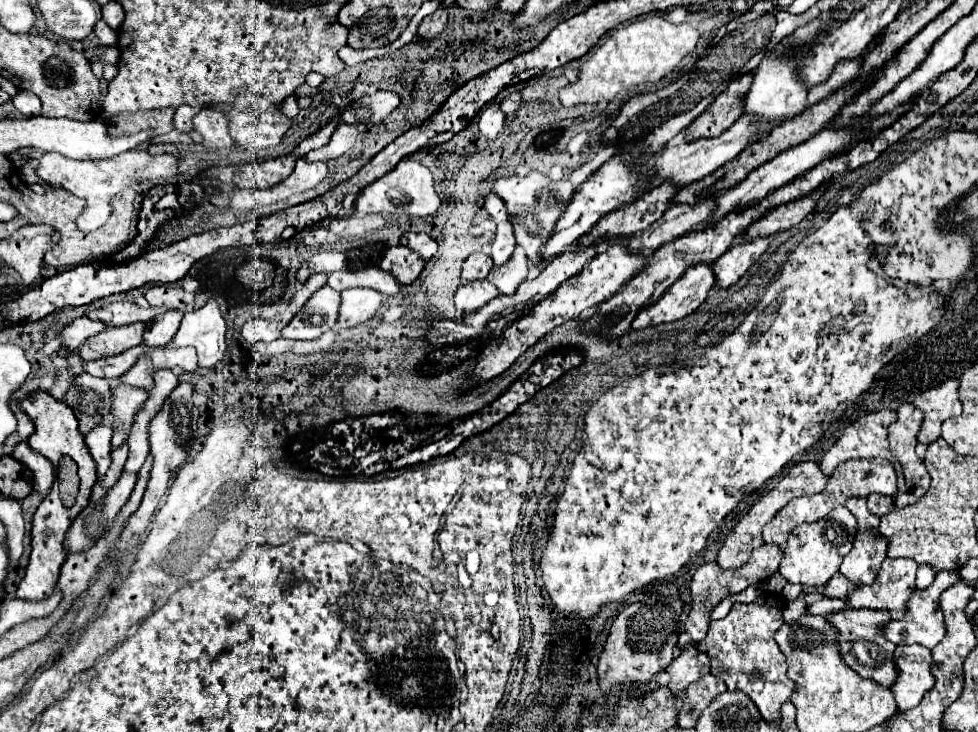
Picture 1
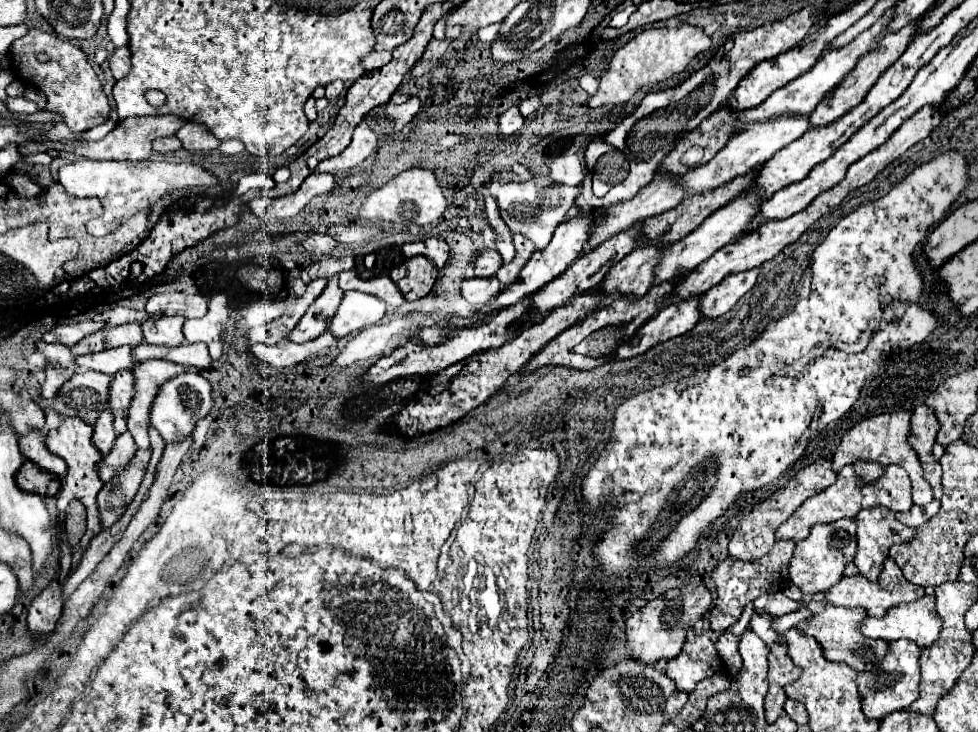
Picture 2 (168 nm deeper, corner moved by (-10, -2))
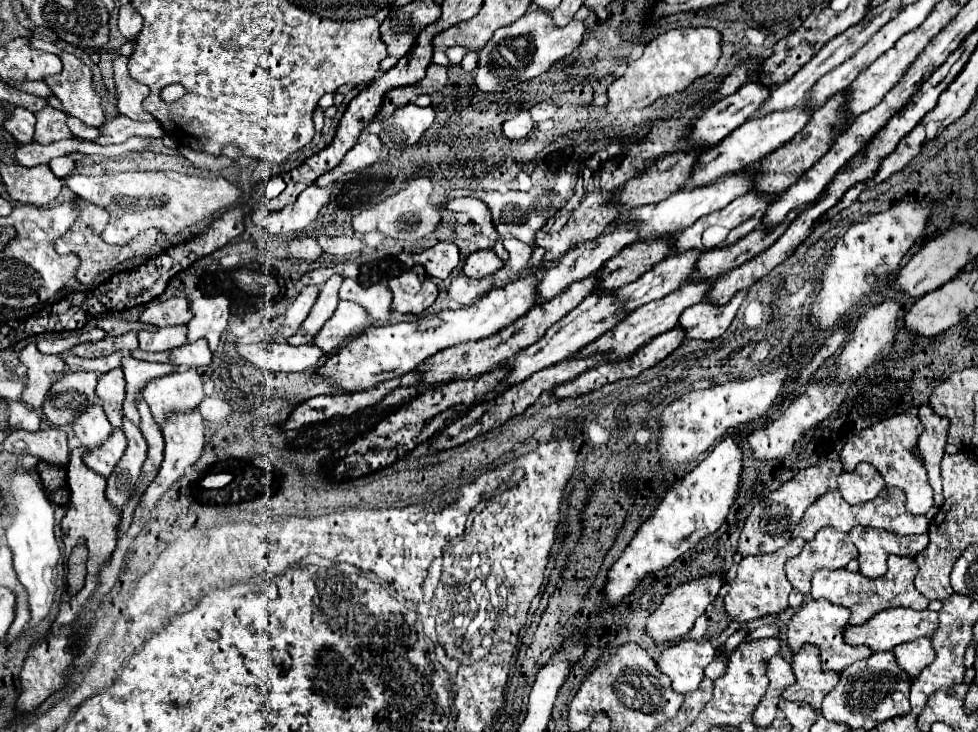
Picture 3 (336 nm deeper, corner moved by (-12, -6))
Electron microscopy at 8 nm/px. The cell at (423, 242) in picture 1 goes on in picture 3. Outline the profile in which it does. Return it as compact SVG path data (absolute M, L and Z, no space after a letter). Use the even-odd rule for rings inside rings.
M438 243L422 253L408 255L408 267L424 265L426 273L436 279L446 279L450 271L458 265L458 261L460 261L460 251L454 243Z

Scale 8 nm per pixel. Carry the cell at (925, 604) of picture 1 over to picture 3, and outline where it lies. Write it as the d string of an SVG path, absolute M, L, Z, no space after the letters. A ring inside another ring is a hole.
M892 607L892 609L884 609L880 611L876 617L872 617L868 623L864 625L854 625L854 627L846 627L844 639L850 645L866 645L872 651L890 651L892 647L900 645L900 643L908 643L920 637L930 639L932 633L936 631L938 625L938 613L924 609L924 611L914 611L914 609L904 609L904 607Z

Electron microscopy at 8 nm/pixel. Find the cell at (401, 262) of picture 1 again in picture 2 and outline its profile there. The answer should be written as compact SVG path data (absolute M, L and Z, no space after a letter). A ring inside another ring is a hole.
M422 255L406 259L390 273L392 281L398 285L406 301L416 301L426 297L434 287L436 275L438 269L434 269L434 265L430 265L430 261L426 261L426 257Z

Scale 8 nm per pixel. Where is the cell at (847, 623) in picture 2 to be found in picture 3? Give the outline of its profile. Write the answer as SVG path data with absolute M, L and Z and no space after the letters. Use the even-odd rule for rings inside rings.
M818 599L818 601L810 601L806 605L802 605L802 609L790 619L788 623L788 645L792 647L792 651L798 651L804 643L814 643L820 647L820 657L822 657L822 667L826 671L842 671L848 665L852 665L854 661L862 661L868 659L872 655L872 651L868 647L854 647L848 645L844 641L844 629L848 627L848 619L850 613L846 607L840 605L832 605L830 601Z

